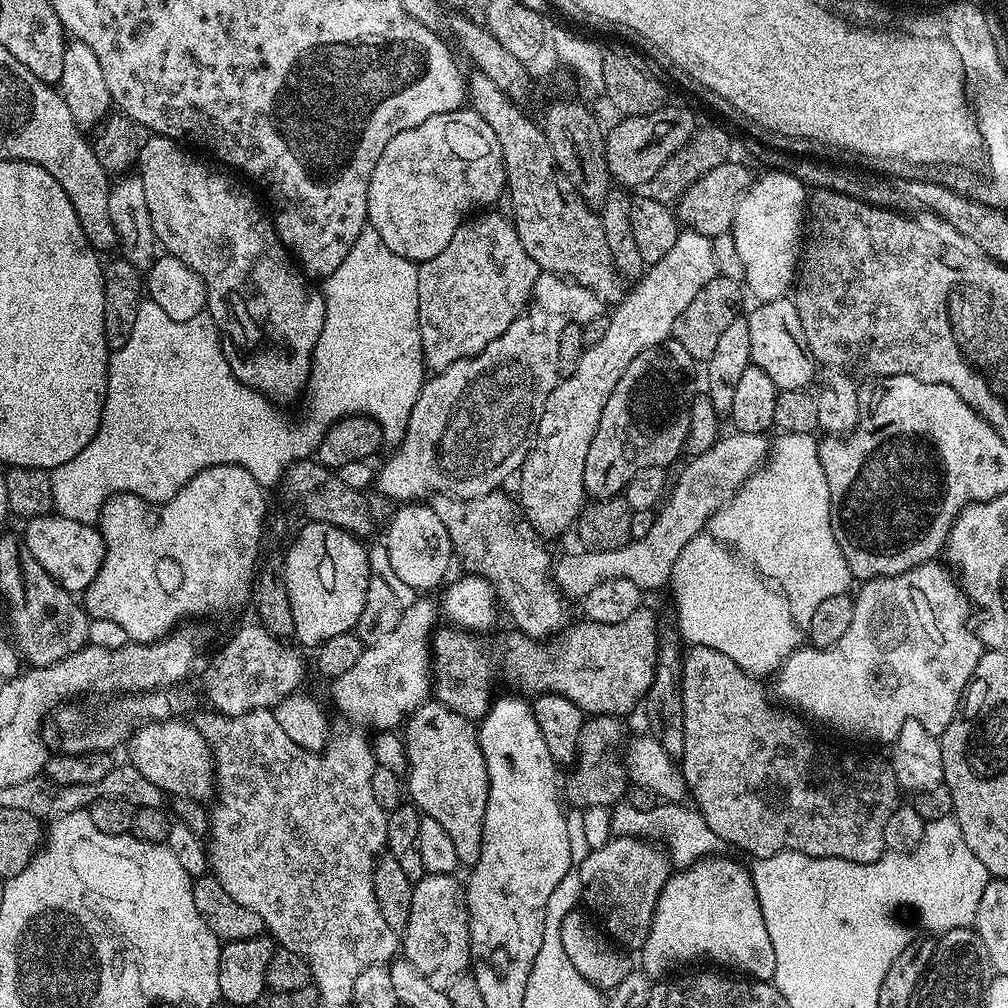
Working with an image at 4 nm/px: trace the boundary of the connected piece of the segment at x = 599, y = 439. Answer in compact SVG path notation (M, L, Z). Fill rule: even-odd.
M671 338L638 354L638 358L626 366L626 374L618 378L618 386L614 386L610 398L606 398L594 442L590 442L590 450L586 453L584 491L592 500L608 500L612 496L621 495L638 470L646 470L646 466L667 469L668 464L679 458L680 452L682 456L690 434L690 410L694 395L692 375L696 368L697 361L686 354L686 349L677 340Z

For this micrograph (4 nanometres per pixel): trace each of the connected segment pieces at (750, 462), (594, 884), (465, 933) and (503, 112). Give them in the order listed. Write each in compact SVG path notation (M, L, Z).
M735 430L729 433L729 436L728 433L721 435L710 450L687 461L689 464L681 470L677 480L675 477L662 507L656 512L656 521L654 526L650 526L650 534L646 534L646 538L631 539L618 550L579 550L557 559L554 564L556 585L565 597L583 601L594 586L602 586L602 582L610 582L614 578L626 578L642 590L660 588L663 584L665 587L672 579L678 554L686 550L688 543L708 525L708 519L723 508L753 472L769 459L770 440L768 444L767 435Z
M616 836L606 845L591 849L586 858L579 861L578 871L583 888L581 897L585 907L587 904L592 911L596 912L602 920L600 924L605 933L623 947L638 948L644 944L653 924L658 898L674 870L669 853L663 847L660 848L656 847L653 841L641 837Z
M426 874L412 886L410 902L410 922L406 922L402 933L402 956L434 986L434 990L447 992L454 978L465 975L469 971L472 959L472 943L470 942L470 926L468 925L468 898L463 883L456 881L455 875Z
M479 70L473 71L466 80L466 96L470 101L470 107L498 134L498 146L502 146L502 158L504 159L504 173L508 179L506 185L507 199L512 199L512 212L516 233L526 246L526 254L534 258L534 262L545 272L555 272L557 276L563 276L584 288L589 288L605 305L615 306L626 295L626 281L614 266L610 258L610 246L606 246L606 234L602 234L602 222L597 209L592 208L562 179L561 169L554 162L554 154L550 150L550 142L546 138L543 127L536 124L523 111L521 105L515 104L508 95L486 74Z

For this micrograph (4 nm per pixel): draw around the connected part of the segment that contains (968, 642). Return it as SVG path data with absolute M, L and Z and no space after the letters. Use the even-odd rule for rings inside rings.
M929 562L906 570L897 576L883 576L877 580L863 581L859 585L860 593L855 593L854 596L854 622L850 622L850 630L846 630L845 636L838 638L838 642L834 642L834 646L829 648L801 647L798 654L789 656L787 660L781 663L774 679L776 679L777 694L785 700L783 703L785 705L797 704L801 708L799 711L805 717L813 716L814 719L821 720L822 723L829 724L830 727L837 728L840 732L849 732L852 736L865 736L868 740L889 740L889 742L895 742L900 738L900 729L909 720L916 720L926 731L933 734L946 731L956 713L961 711L964 693L968 691L968 683L972 680L974 670L986 649L980 641L980 637L976 635L973 625L970 623L970 612L968 616L970 601L968 597L964 595L957 577L943 563L941 564L940 562Z

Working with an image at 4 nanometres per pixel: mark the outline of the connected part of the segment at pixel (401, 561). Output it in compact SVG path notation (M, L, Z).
M404 502L397 508L400 509L393 514L392 521L388 524L388 533L384 536L388 564L393 572L391 575L408 588L439 589L445 583L444 575L452 560L454 564L454 549L450 534L446 534L446 526L442 526L442 518L424 502Z

